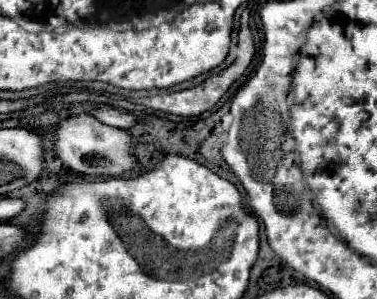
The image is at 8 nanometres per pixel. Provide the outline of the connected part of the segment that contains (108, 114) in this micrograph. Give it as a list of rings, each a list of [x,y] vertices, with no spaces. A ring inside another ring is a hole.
[[[99,108],[99,110],[93,110],[91,114],[95,118],[101,118],[103,124],[115,126],[115,128],[123,128],[123,130],[129,130],[131,126],[137,124],[137,118],[133,114],[123,112],[123,110],[115,110],[115,108]]]

